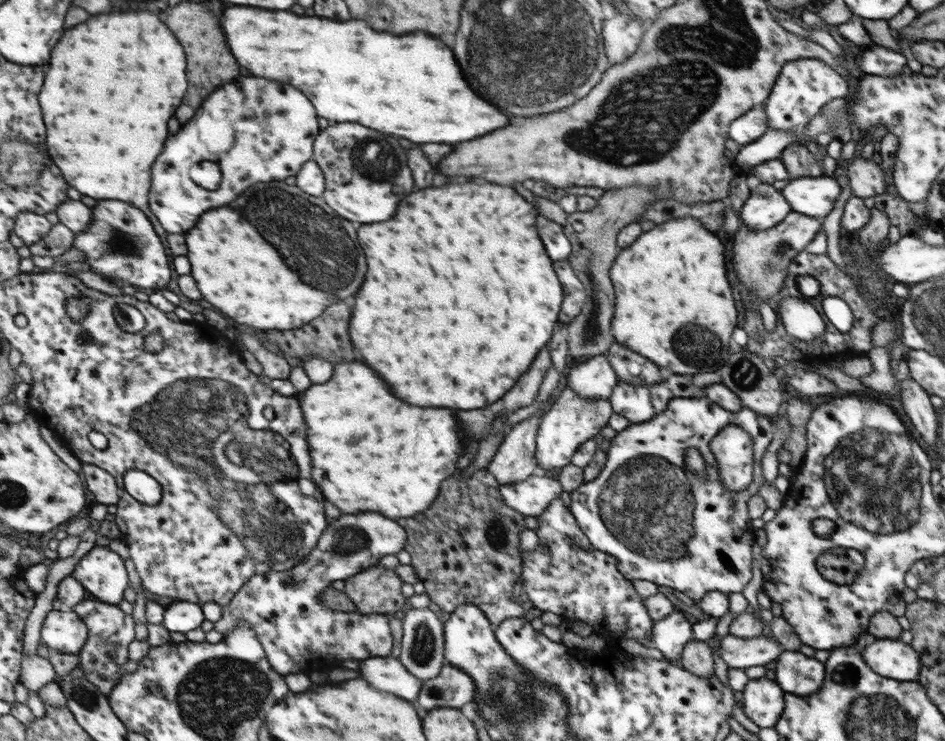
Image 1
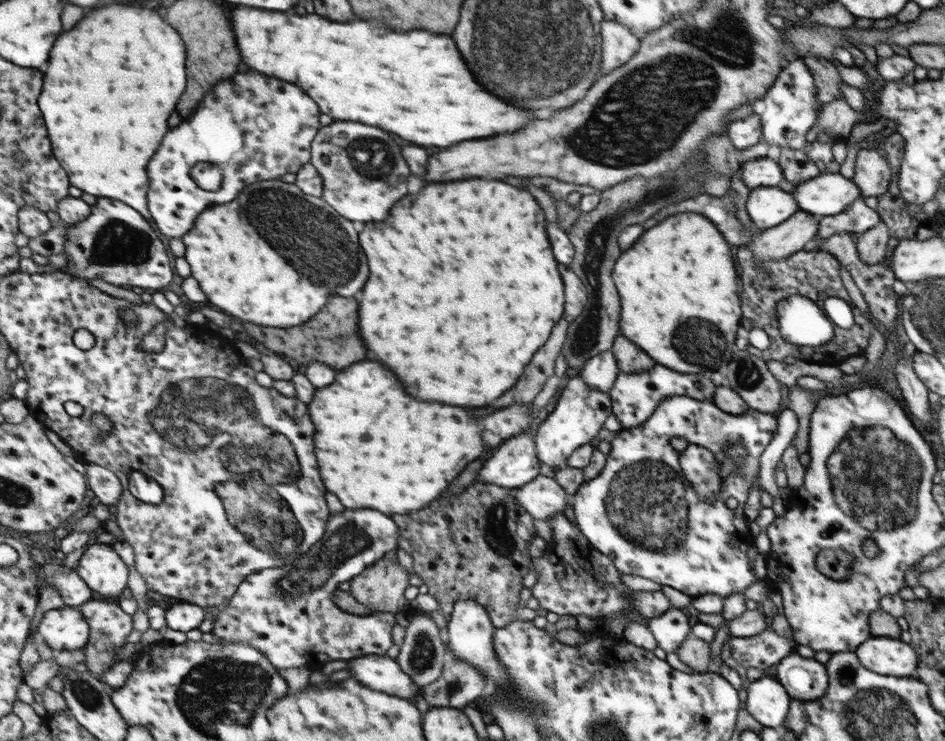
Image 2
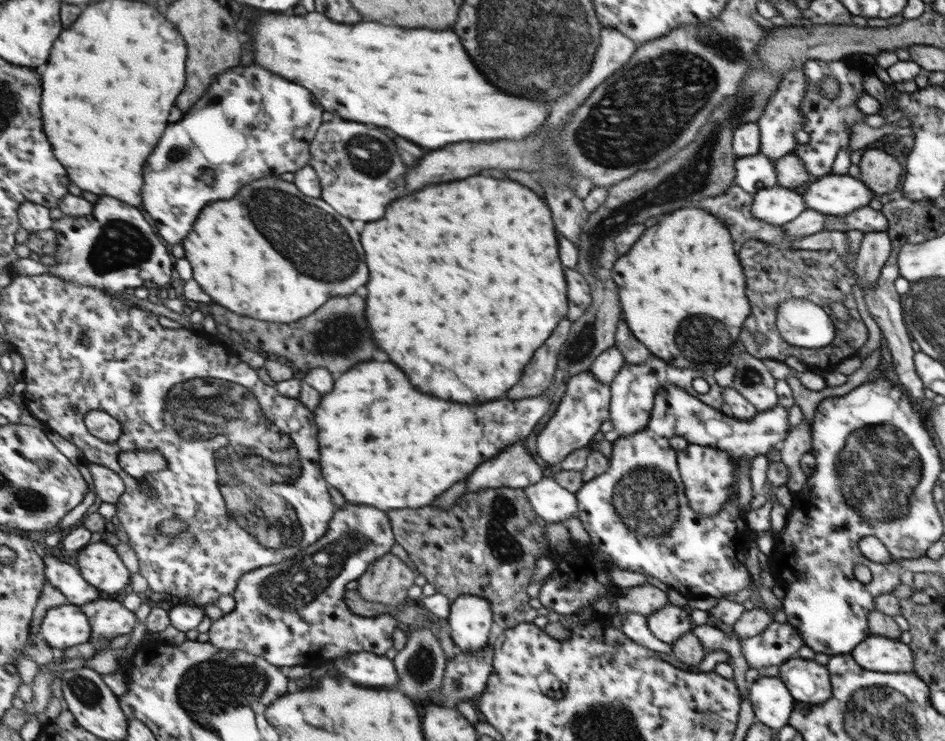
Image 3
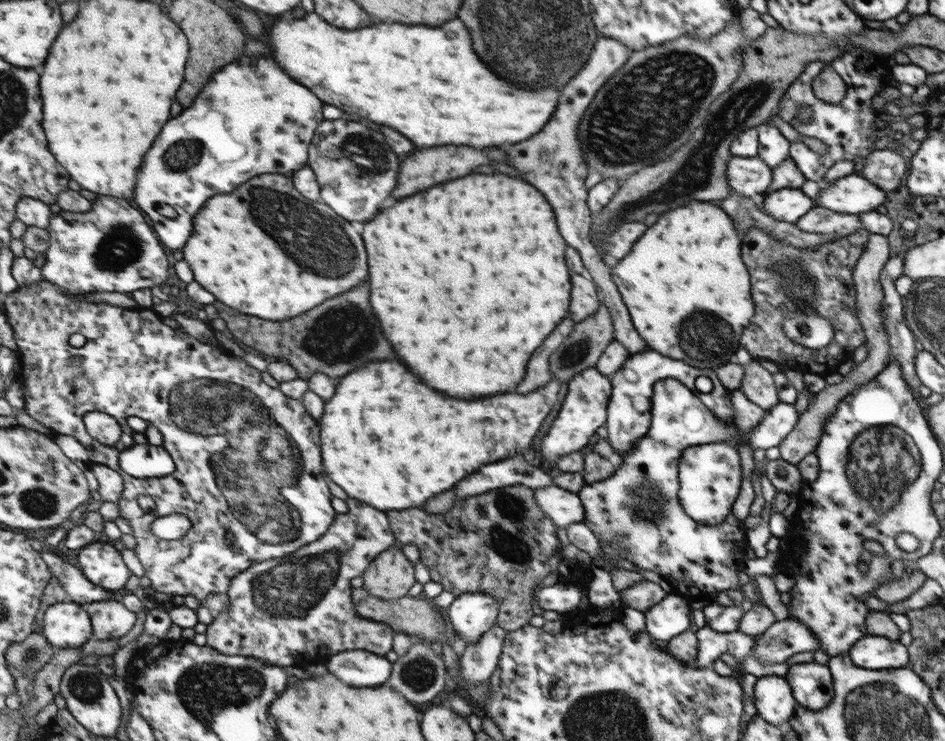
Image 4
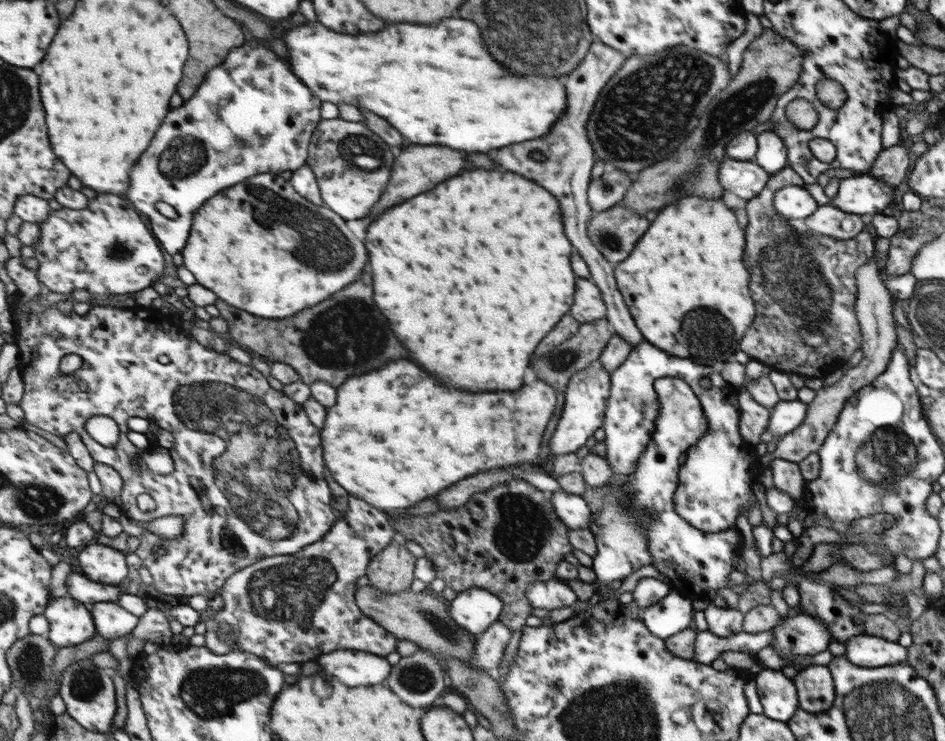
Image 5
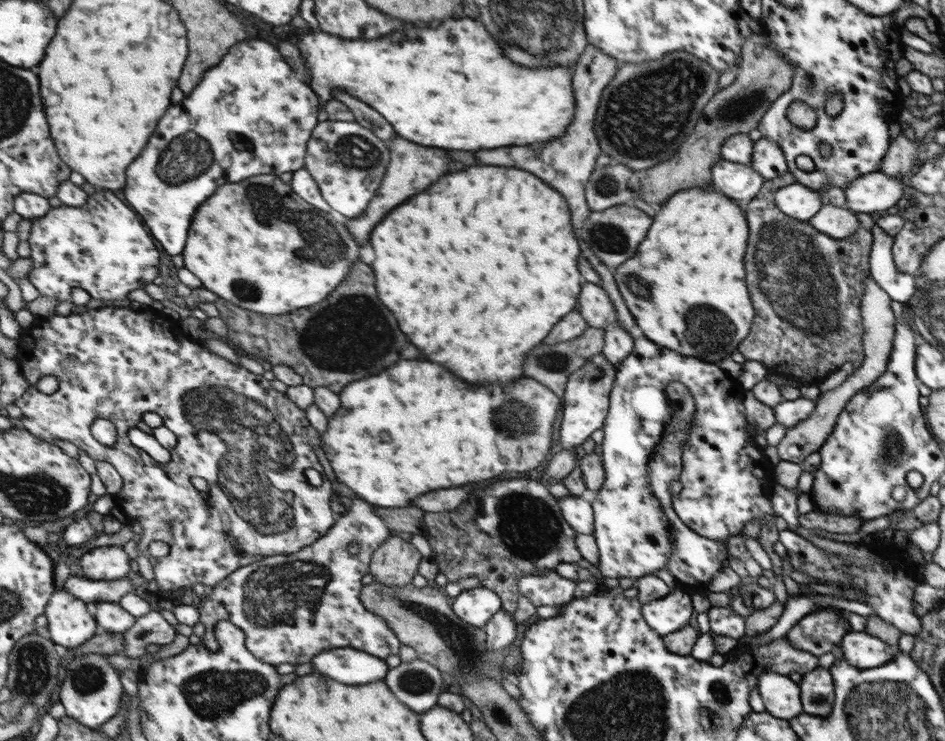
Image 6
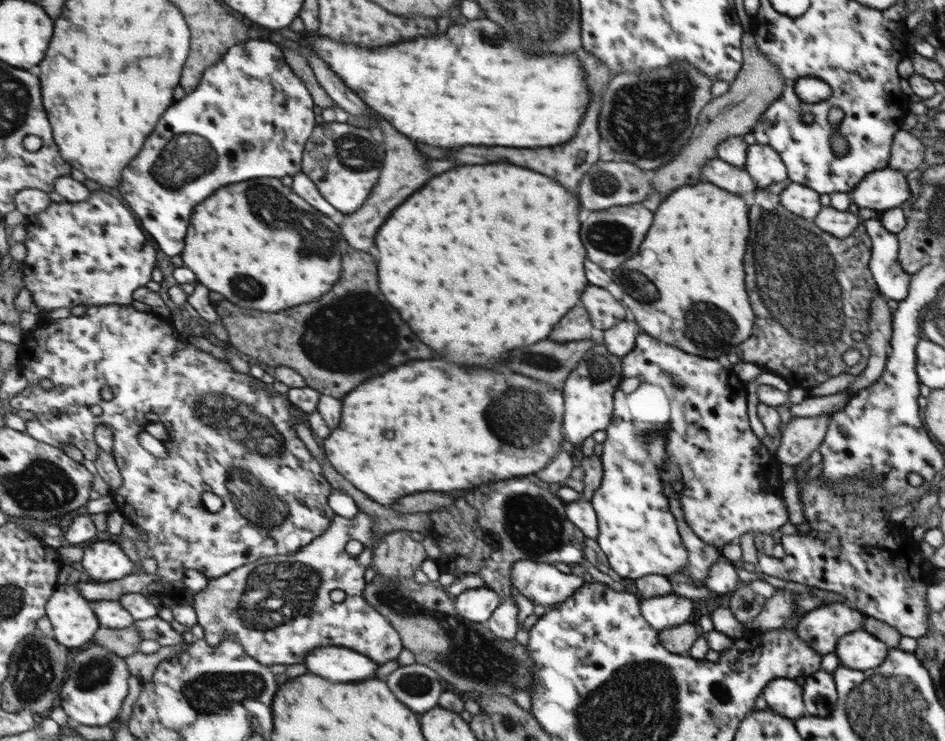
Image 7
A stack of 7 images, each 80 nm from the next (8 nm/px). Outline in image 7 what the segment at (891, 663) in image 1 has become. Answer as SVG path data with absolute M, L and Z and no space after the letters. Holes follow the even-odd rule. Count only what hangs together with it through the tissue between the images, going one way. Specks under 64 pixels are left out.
M855 630L845 634L835 644L835 654L839 664L845 668L867 670L881 664L881 660L888 656L888 646L878 637L873 638L863 630Z

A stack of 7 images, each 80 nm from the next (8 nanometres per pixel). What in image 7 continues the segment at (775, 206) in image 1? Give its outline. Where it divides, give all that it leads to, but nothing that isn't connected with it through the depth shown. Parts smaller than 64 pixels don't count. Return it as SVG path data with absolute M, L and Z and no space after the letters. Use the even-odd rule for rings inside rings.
M789 182L780 193L779 204L789 213L805 219L813 219L822 208L819 203L819 194L811 188Z

